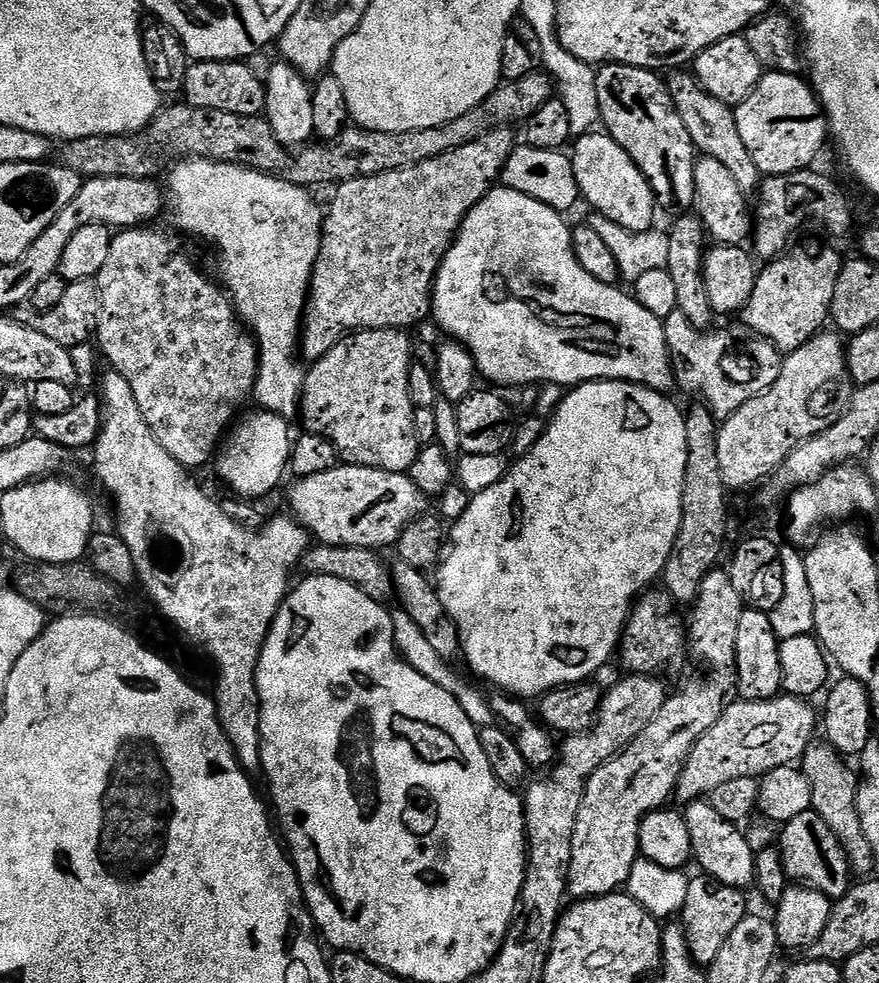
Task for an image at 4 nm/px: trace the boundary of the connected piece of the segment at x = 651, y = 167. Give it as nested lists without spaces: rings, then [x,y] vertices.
[[[605,63],[594,76],[596,81],[594,100],[598,105],[598,116],[602,124],[604,120],[603,127],[607,135],[617,140],[630,154],[630,158],[634,158],[634,162],[652,187],[657,205],[661,209],[669,208],[672,214],[688,214],[693,211],[696,204],[694,170],[698,149],[692,143],[690,130],[686,130],[680,112],[676,109],[676,103],[672,101],[665,77],[663,75],[660,77],[658,73],[659,71],[650,68],[639,68],[629,64]]]

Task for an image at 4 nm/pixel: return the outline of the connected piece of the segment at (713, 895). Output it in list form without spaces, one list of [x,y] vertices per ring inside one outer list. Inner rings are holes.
[[[707,874],[693,875],[688,881],[686,902],[682,909],[682,925],[688,940],[689,952],[700,966],[707,966],[718,958],[726,938],[734,931],[734,926],[742,922],[742,918],[749,911],[748,900],[741,889],[726,886],[722,882],[713,880]]]

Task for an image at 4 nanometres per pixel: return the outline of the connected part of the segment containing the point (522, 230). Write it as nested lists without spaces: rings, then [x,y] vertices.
[[[497,186],[492,189],[491,192],[487,192],[486,195],[482,198],[482,202],[478,202],[478,206],[474,206],[474,210],[470,210],[470,214],[466,214],[466,218],[462,222],[460,231],[456,234],[456,241],[450,246],[450,250],[444,256],[444,261],[440,263],[440,269],[436,275],[436,285],[432,288],[432,311],[431,315],[434,317],[436,323],[441,329],[446,333],[449,332],[449,337],[455,338],[459,343],[463,344],[465,348],[471,352],[472,357],[476,360],[476,370],[481,377],[484,376],[488,380],[493,380],[496,384],[520,384],[519,386],[532,386],[537,382],[547,382],[549,384],[555,384],[557,386],[575,386],[577,384],[586,384],[590,380],[627,380],[631,383],[643,384],[644,387],[653,388],[657,392],[669,393],[670,388],[674,384],[674,376],[672,374],[672,368],[674,369],[674,362],[671,358],[671,352],[668,348],[668,342],[665,338],[665,330],[663,319],[659,316],[653,314],[649,308],[642,306],[639,299],[635,295],[629,294],[627,296],[624,292],[619,292],[619,287],[603,284],[598,278],[594,278],[590,274],[586,274],[586,270],[578,262],[576,257],[576,252],[572,248],[572,233],[573,229],[568,228],[568,224],[564,221],[565,217],[561,213],[555,212],[549,204],[543,204],[538,200],[538,198],[530,198],[526,194],[522,194],[518,190],[513,188],[505,188],[503,186]]]

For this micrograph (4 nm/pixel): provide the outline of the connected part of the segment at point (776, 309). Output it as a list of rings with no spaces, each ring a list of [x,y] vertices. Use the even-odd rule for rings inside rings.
[[[816,240],[794,248],[767,261],[757,271],[754,294],[750,294],[748,304],[742,309],[744,327],[775,342],[784,354],[798,350],[829,323],[834,286],[842,263],[842,256],[830,245],[819,244]]]

